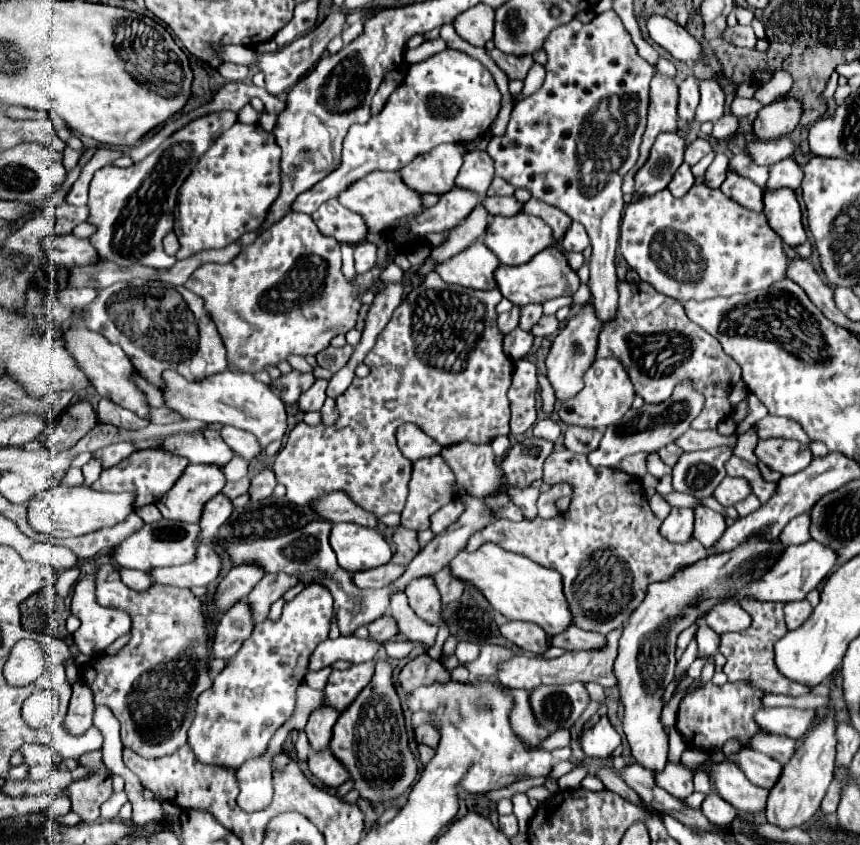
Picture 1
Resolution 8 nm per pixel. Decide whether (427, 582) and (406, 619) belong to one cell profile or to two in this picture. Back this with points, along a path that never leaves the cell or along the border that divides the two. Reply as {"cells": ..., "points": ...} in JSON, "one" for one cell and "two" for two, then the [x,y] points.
{"cells":"two","points":[[404,590],[404,592],[407,594],[409,605],[413,608],[413,611],[421,619],[424,619],[427,623],[429,623],[430,626],[437,625]]}

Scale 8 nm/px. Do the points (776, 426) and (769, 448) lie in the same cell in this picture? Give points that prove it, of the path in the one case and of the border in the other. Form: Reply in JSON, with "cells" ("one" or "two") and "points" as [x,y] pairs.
{"cells":"two","points":[[760,438],[766,439],[782,437],[785,439],[800,441],[801,443],[806,444],[806,446],[810,446]]}

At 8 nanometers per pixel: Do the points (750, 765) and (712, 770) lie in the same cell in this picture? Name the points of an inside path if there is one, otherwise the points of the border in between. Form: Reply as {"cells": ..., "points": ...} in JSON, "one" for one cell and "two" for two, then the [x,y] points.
{"cells":"two","points":[[727,761],[737,766],[738,770],[741,770],[742,774],[753,785],[769,790]]}

